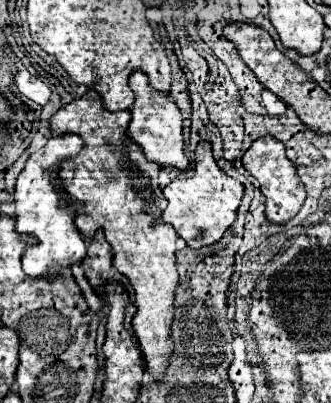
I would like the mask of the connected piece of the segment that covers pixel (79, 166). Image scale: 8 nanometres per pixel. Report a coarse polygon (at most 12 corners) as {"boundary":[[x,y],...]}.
{"boundary":[[95,90],[51,118],[85,142],[61,162],[135,290],[133,330],[159,380],[173,352],[175,230],[159,166]]}

